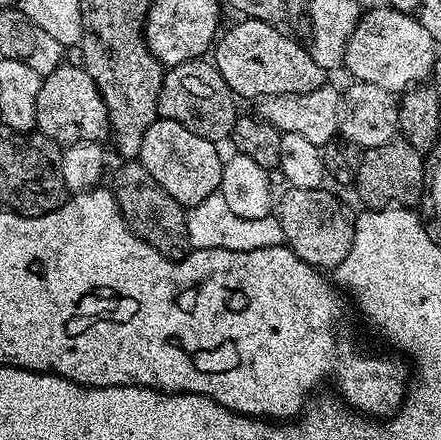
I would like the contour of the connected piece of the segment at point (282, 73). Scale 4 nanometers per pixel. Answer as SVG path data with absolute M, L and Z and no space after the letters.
M246 17L238 21L240 23L233 24L228 31L226 28L218 36L213 47L213 62L240 100L258 101L264 95L309 93L328 82L328 72L322 71L317 61L313 61L310 50L279 31L283 29L276 24Z

